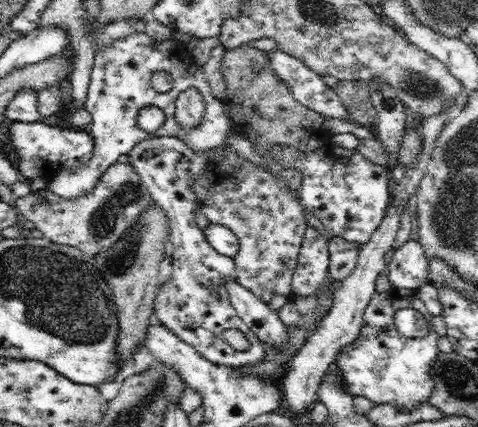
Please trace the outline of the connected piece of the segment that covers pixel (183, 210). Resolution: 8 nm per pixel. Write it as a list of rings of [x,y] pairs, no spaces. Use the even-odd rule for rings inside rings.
[[[162,136],[144,139],[134,145],[124,157],[138,172],[141,183],[147,187],[153,203],[160,205],[170,222],[170,246],[172,271],[170,277],[160,283],[154,301],[154,317],[182,341],[191,345],[202,357],[215,364],[233,366],[248,365],[264,359],[264,346],[237,315],[226,290],[226,279],[237,281],[237,271],[232,257],[214,250],[206,240],[204,231],[196,225],[195,214],[200,208],[196,194],[192,192],[194,176],[208,167],[206,152],[196,153],[184,140]],[[226,331],[242,332],[248,340],[248,349],[234,349],[226,340]]]

